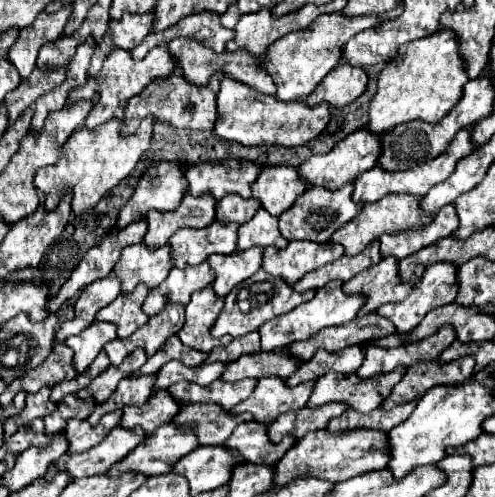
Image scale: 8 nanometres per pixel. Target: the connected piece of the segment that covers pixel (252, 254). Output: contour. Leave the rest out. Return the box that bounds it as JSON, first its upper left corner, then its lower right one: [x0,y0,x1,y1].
[206,247,262,297]

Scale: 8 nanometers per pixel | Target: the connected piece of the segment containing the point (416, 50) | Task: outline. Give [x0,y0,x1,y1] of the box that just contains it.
[368,29,468,135]

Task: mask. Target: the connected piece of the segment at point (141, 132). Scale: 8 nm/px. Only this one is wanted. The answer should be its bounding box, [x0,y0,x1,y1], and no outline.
[34,117,152,217]

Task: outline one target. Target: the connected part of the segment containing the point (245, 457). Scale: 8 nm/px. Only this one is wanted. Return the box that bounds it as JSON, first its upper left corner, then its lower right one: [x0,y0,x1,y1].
[224,423,294,467]

